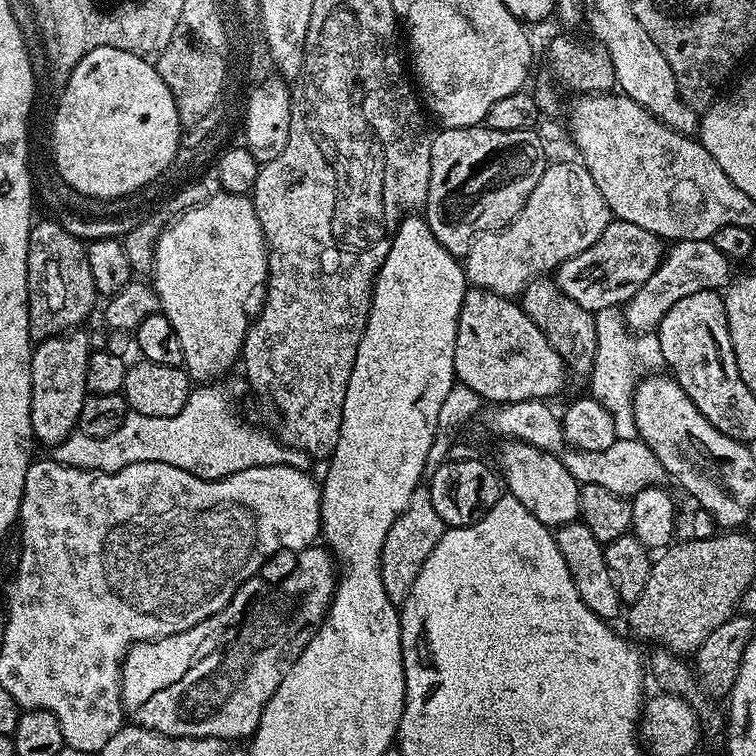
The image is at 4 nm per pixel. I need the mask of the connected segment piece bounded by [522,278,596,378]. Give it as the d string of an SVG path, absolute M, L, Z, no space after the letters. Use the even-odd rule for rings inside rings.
M552 278L531 280L522 293L524 313L542 330L542 334L554 346L554 350L564 359L564 367L569 373L588 378L592 375L594 354L596 353L596 318L578 302L566 298Z

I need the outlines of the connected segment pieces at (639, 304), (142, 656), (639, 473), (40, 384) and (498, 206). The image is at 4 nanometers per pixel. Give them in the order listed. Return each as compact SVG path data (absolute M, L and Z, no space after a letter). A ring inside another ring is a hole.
M678 240L665 251L664 259L654 274L646 278L646 282L628 300L623 309L624 323L633 333L648 332L659 329L662 318L674 302L682 302L690 294L723 290L734 279L733 261L729 260L718 246L714 246L711 240Z
M309 546L303 548L295 560L296 565L289 570L288 576L282 577L277 584L263 584L260 578L244 581L225 608L218 610L218 614L198 622L198 626L190 626L190 630L182 630L173 636L132 645L120 666L120 697L125 717L133 725L148 728L152 732L161 732L163 736L213 736L215 740L221 742L240 740L243 736L244 739L251 737L262 718L262 710L266 706L266 702L270 702L274 690L278 690L278 682L282 682L286 670L290 670L290 666L296 661L298 654L302 654L302 650L310 642L310 638L314 638L314 634L320 629L320 624L324 621L324 616L332 604L332 594L336 590L335 578L338 574L338 565L327 547Z
M639 438L634 440L616 439L614 446L606 446L606 450L587 452L577 448L568 448L565 453L563 453L562 459L566 470L570 470L570 474L578 483L606 486L606 490L625 498L634 497L647 488L663 485L666 480L664 467L657 462L656 455L650 450L650 446L646 446L644 441Z
M84 330L70 331L70 338L56 336L56 342L46 340L42 350L33 347L30 378L30 426L33 437L47 446L63 442L72 432L77 431L78 414L82 414L82 402L90 395L86 386L86 366L90 347Z
M487 126L475 128L444 128L432 136L430 150L430 182L428 200L422 209L430 230L448 253L457 258L468 254L468 247L481 232L499 232L526 206L526 198L538 186L544 169L550 163L544 157L544 144L536 130L494 130Z

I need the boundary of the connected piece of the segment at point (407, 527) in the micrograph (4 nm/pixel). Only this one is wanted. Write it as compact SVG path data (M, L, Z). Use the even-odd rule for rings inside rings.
M427 487L416 488L414 494L410 494L410 502L406 502L406 510L394 518L394 526L390 526L390 534L386 534L380 555L382 586L386 586L386 594L393 604L403 605L418 578L418 570L422 570L422 562L426 562L426 558L430 558L430 550L438 546L438 538L442 538L445 527L444 520L438 518L438 510L434 510Z

